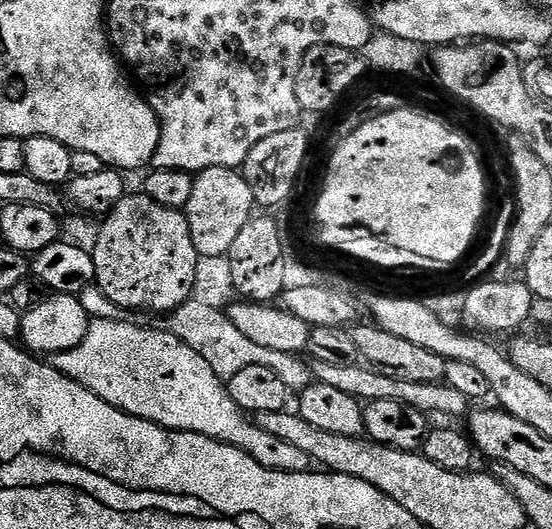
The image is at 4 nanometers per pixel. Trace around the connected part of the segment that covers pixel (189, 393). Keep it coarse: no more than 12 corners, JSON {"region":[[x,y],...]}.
{"region":[[92,320],[52,367],[275,472],[313,467],[163,327]]}

